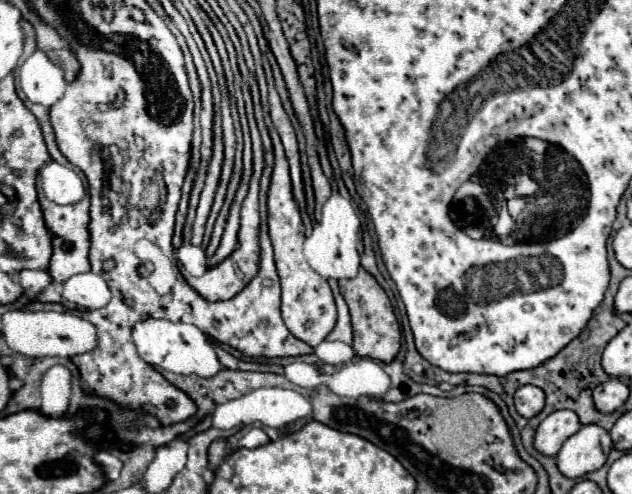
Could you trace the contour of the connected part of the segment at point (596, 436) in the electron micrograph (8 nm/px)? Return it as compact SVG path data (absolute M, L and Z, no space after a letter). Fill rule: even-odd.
M586 424L564 442L556 456L556 466L566 478L582 478L602 468L610 450L610 434L596 424Z

